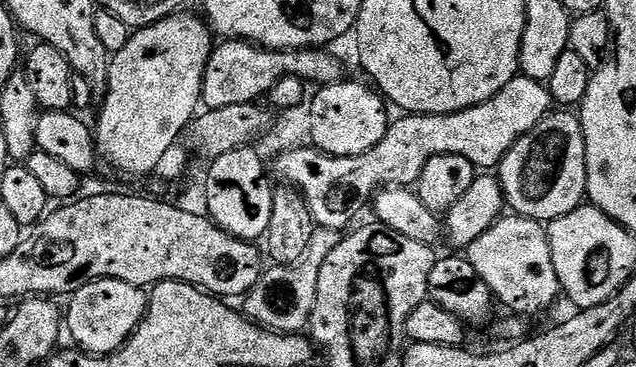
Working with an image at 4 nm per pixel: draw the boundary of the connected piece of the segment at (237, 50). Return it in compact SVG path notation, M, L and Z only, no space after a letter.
M224 39L213 48L206 63L206 75L202 83L202 101L208 109L230 107L231 105L250 105L259 102L286 75L301 77L313 86L332 85L345 76L346 69L339 58L323 48L285 51L265 49L251 41Z

